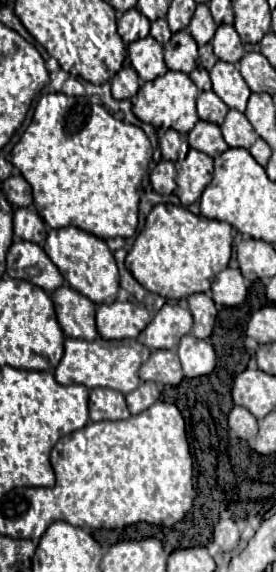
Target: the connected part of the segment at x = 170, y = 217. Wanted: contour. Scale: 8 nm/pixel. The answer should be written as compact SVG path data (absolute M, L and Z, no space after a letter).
M165 203L155 205L149 213L145 229L139 233L133 249L127 253L125 265L145 289L159 293L165 299L183 299L211 289L213 279L231 259L231 247L231 225L193 215L183 207Z

